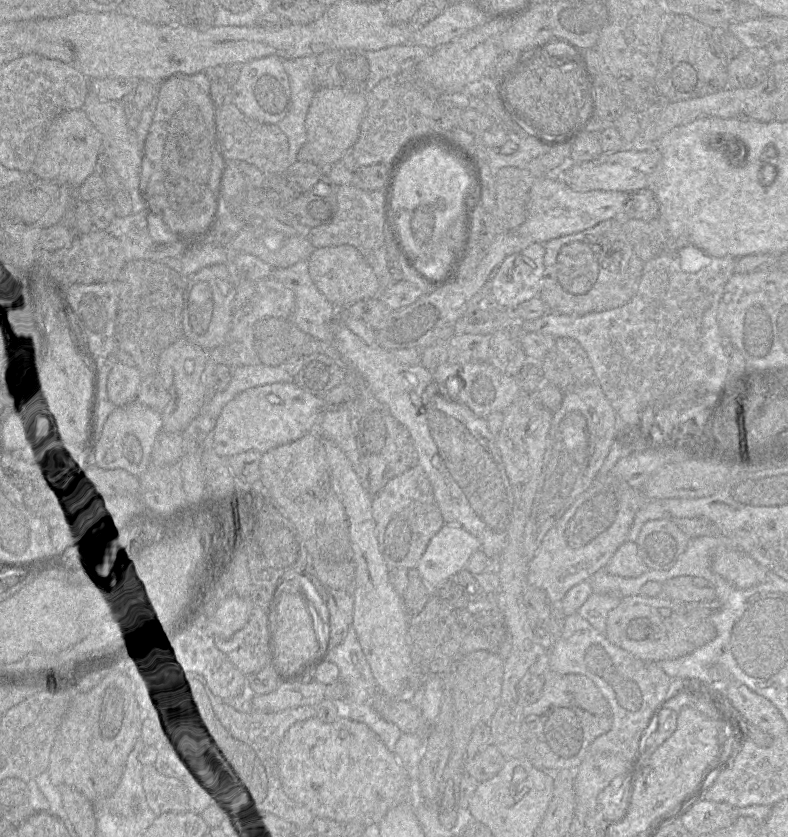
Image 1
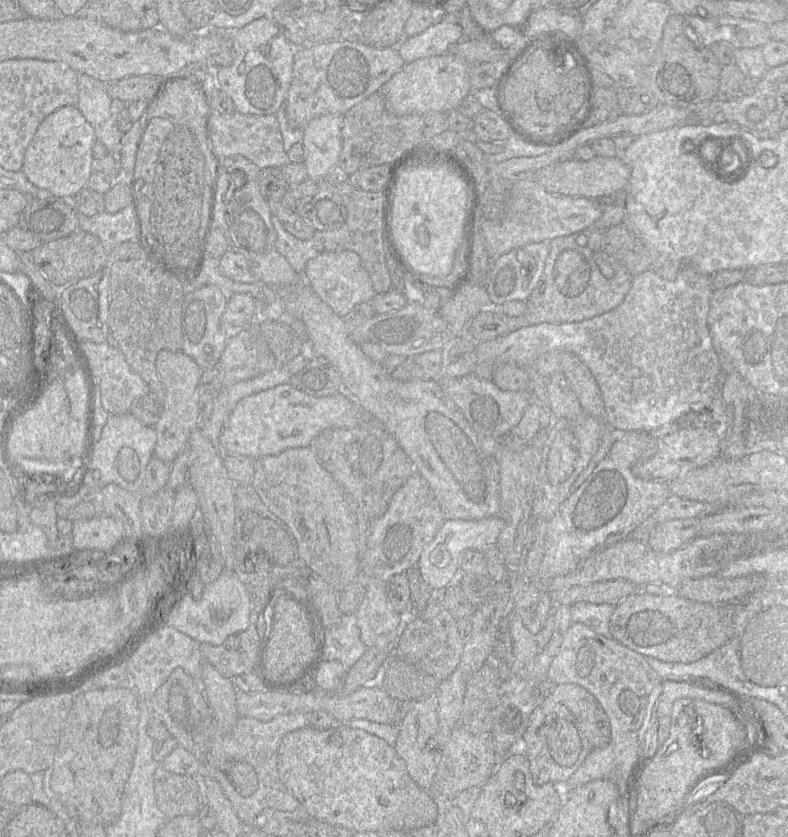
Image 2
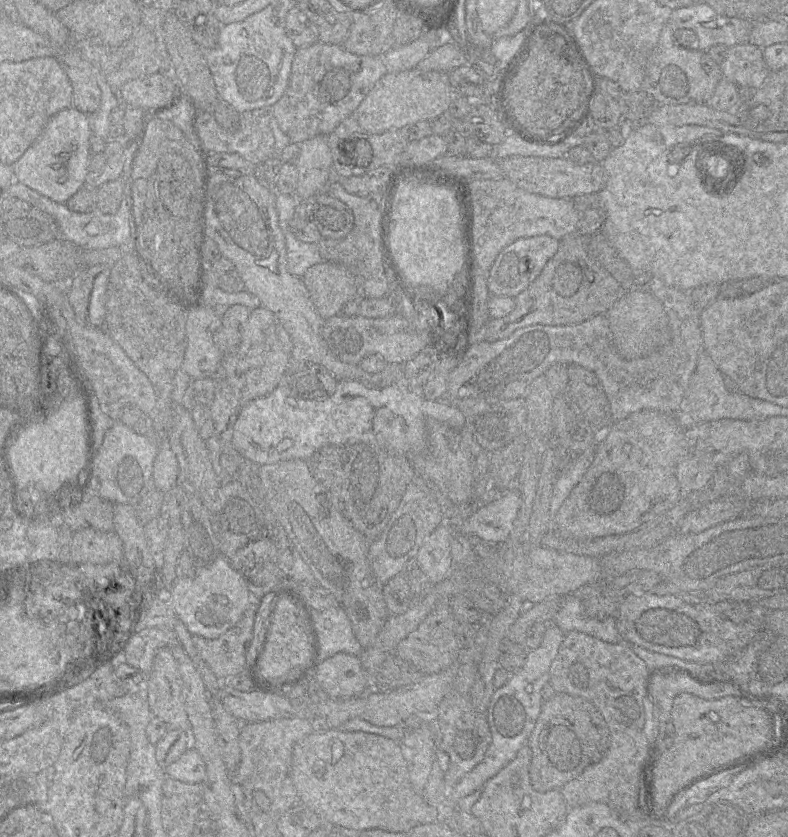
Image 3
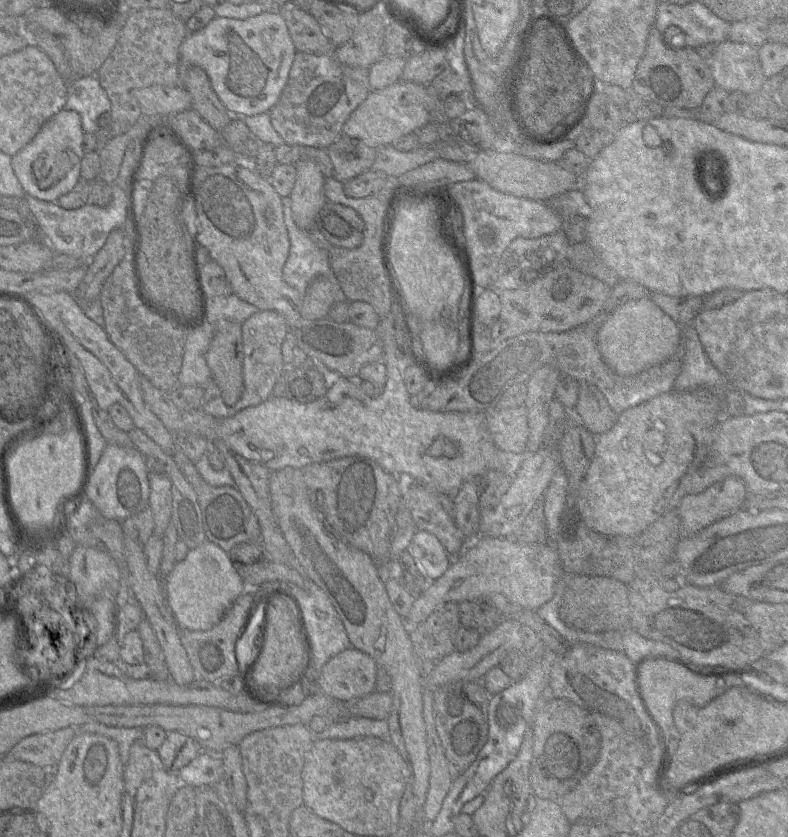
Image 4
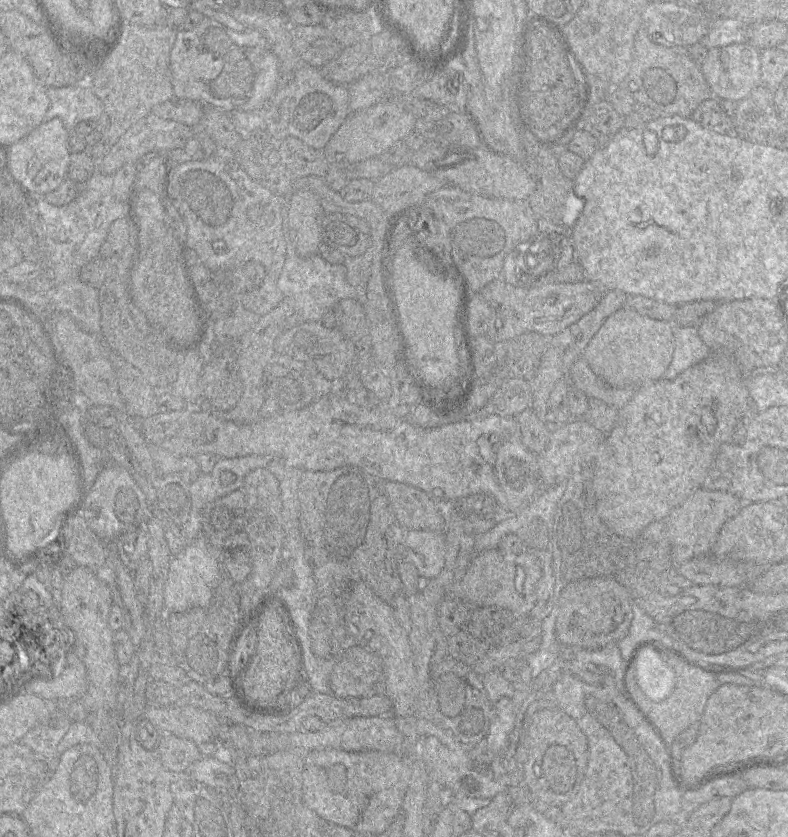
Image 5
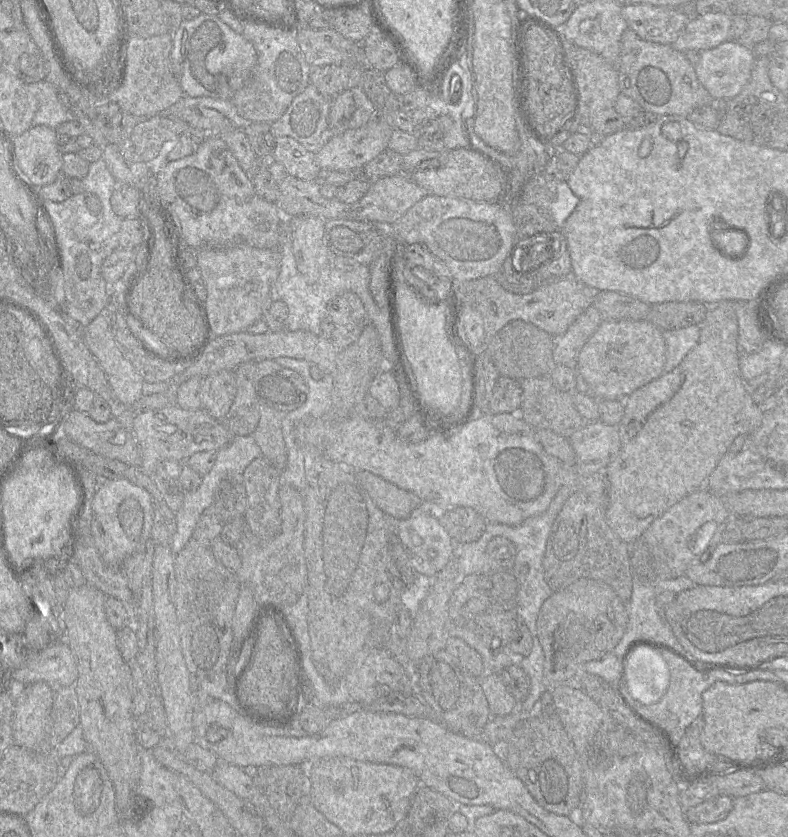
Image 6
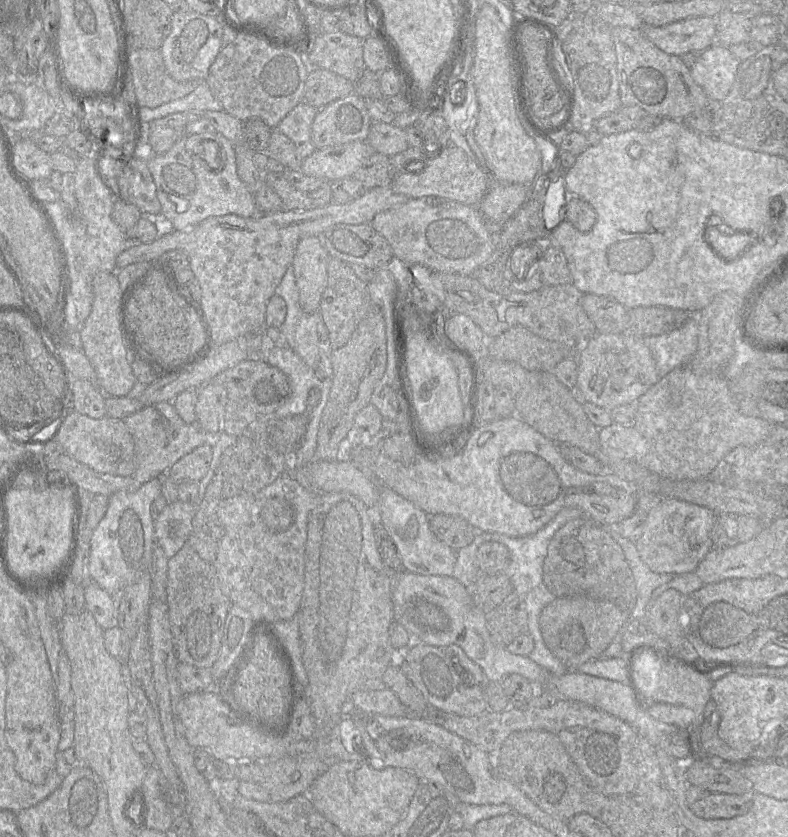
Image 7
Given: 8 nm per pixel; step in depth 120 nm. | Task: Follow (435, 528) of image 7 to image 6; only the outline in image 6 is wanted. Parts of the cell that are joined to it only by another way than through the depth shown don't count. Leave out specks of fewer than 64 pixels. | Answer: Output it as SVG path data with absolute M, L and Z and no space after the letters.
M463 506L450 508L438 520L456 545L478 540L487 525L476 510Z

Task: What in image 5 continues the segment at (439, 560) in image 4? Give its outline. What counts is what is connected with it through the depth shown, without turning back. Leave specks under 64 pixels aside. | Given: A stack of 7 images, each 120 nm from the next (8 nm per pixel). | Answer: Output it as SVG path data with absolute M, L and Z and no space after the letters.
M408 530L404 546L420 577L433 579L441 573L446 559L446 533Z

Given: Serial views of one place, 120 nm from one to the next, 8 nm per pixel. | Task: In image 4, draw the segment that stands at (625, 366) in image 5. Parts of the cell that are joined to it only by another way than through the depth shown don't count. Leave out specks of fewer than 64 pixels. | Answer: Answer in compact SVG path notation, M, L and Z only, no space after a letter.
M649 297L631 300L614 310L597 331L597 347L604 362L620 376L637 375L673 357L683 327Z

